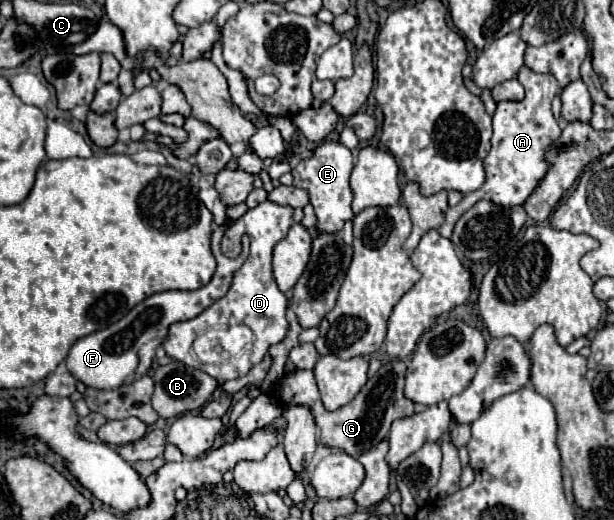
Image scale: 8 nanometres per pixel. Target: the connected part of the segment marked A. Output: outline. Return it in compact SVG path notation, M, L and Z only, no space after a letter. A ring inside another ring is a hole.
M525 66L519 70L517 80L525 88L525 98L519 100L519 102L499 102L497 104L497 110L493 114L491 150L485 158L487 180L479 190L475 190L471 194L465 194L459 204L455 204L447 210L445 222L439 228L439 234L445 236L445 238L451 238L455 222L475 202L491 200L491 202L501 204L501 206L523 204L547 172L547 162L543 158L545 150L561 134L561 128L559 128L559 124L557 124L557 120L553 118L553 112L551 112L551 100L561 92L561 86L557 84L557 80L553 76L537 74L537 72L533 72Z

